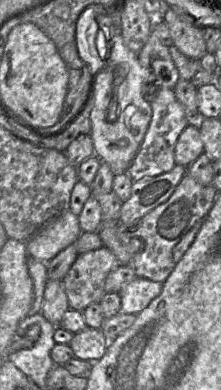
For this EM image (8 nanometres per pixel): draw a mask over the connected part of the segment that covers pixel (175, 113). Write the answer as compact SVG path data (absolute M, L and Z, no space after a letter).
M161 88L155 95L148 95L148 102L152 107L152 118L139 150L127 170L133 181L172 170L176 165L175 146L177 140L186 126L190 124L190 119L176 99L173 89Z

